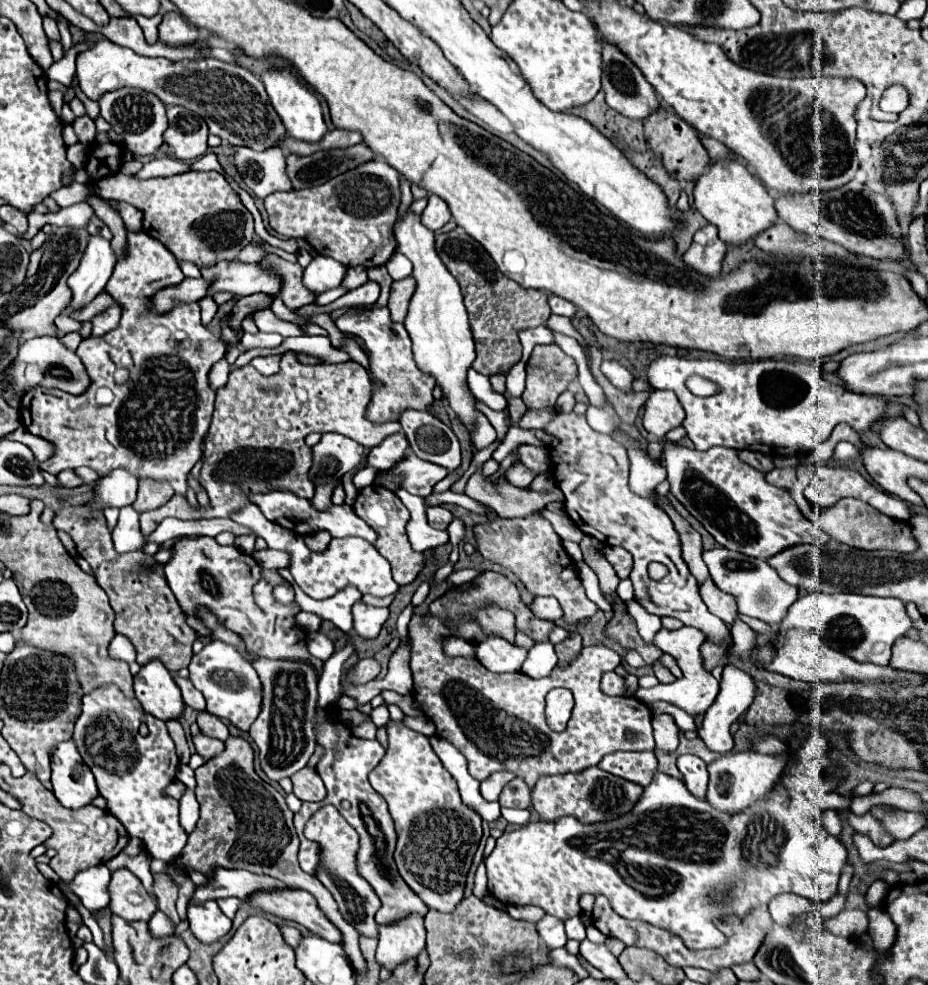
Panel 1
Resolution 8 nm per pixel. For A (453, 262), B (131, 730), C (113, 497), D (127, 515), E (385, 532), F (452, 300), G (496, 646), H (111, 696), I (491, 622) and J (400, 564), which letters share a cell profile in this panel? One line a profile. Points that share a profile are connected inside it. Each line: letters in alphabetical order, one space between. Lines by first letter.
A
B H
C
D
E J
F
G
I

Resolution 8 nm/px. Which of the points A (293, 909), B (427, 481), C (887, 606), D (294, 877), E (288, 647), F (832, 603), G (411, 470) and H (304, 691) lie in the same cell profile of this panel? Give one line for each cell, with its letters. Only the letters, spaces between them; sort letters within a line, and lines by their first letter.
A
B G
C F
D
E
H

